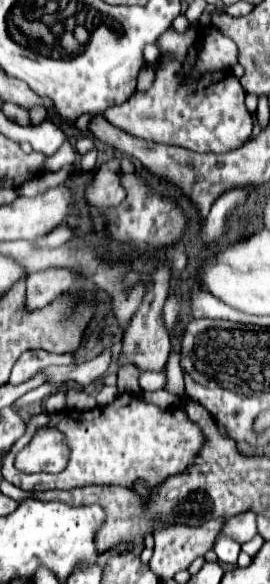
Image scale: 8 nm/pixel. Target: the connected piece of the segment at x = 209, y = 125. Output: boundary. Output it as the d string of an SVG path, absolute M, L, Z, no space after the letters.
M190 24L184 32L168 28L156 42L160 56L166 62L156 70L154 84L146 92L134 92L128 102L110 106L104 116L114 126L132 136L182 146L194 152L224 154L240 148L252 134L254 116L244 104L244 88L228 70L218 70L192 78L192 68L198 60L198 30Z

